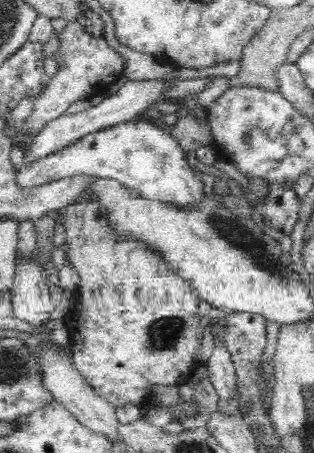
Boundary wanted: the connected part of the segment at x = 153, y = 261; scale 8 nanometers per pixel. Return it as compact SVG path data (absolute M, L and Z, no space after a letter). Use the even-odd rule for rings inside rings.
M95 199L92 201L81 201L81 203L71 203L65 205L57 211L57 220L63 226L65 232L65 246L67 246L66 260L69 261L70 267L79 276L78 286L74 293L70 294L70 307L66 312L64 324L70 333L72 340L72 360L76 369L95 387L95 392L104 396L113 406L123 408L127 404L135 404L140 406L141 403L147 402L151 397L151 388L153 386L179 385L188 382L188 378L197 367L195 361L196 355L200 350L201 338L203 338L203 330L199 326L199 301L200 298L194 290L194 284L191 280L182 278L175 271L175 267L171 267L168 260L162 256L162 252L158 252L156 248L152 248L150 244L146 244L144 240L136 240L136 238L128 238L122 236L118 232L118 228L114 228L110 214L106 214L105 207Z

